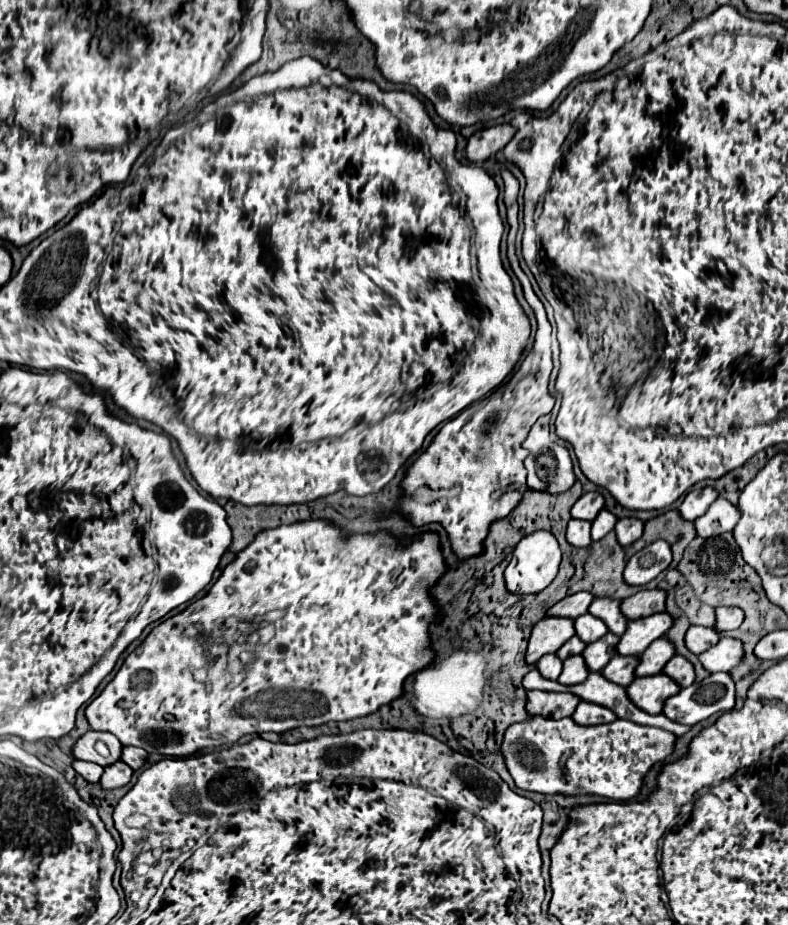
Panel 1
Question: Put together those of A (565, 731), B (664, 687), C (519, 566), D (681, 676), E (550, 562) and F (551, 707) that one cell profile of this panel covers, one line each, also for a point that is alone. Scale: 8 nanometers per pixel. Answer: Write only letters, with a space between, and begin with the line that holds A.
A
B
C E
D
F

